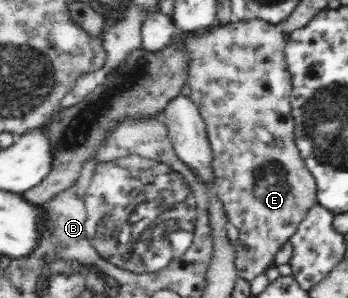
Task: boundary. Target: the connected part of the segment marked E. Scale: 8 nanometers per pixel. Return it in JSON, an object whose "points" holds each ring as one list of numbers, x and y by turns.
{"points":[[247,16,242,21,234,20,227,22,227,24,219,25,218,27,211,27,204,33,195,33,195,36,189,38,181,37,180,39,173,39,177,47,182,48,183,51,189,55,187,60,187,68,190,71,187,74,186,83,191,89,190,99,194,101,195,106,200,111,203,121,206,123,207,135,209,142,211,142,212,155,215,156,215,162,212,162,212,170,215,172,216,178,216,192,219,195,218,199,223,203,224,211,228,216,228,222,231,222,237,230,239,230,238,238,235,243,236,260,235,265,238,272,239,279,251,282,257,278,259,274,263,274,268,266,273,263,273,256,281,251,287,240,291,238,291,234,297,231,297,224,303,220,315,204,318,204,317,197,318,186,314,177,310,174,309,169,305,167,302,156,300,156,298,146,295,145,294,140,294,117,290,105,290,94,292,89,292,80,288,74,286,56,284,53,287,37,279,29,278,25,271,24,263,19,255,19]]}

